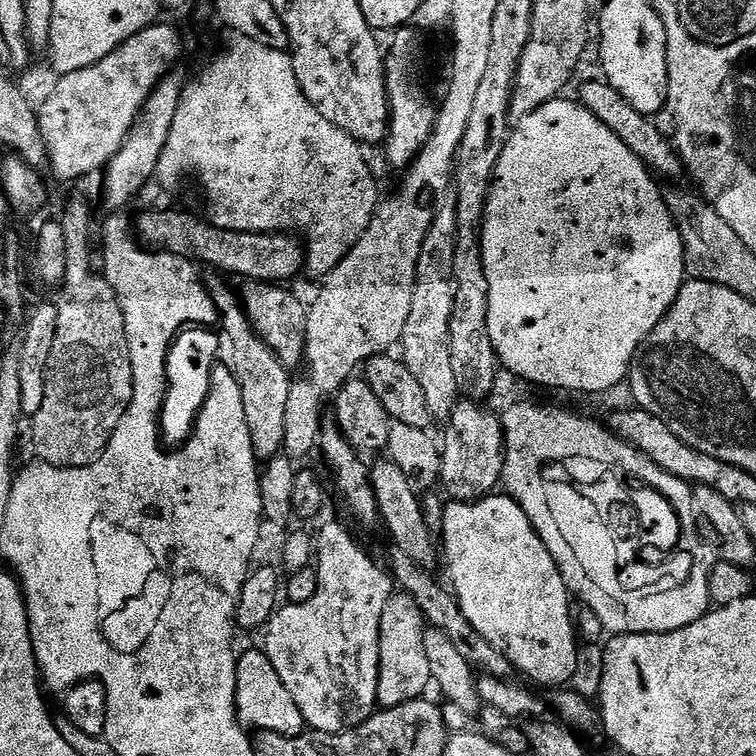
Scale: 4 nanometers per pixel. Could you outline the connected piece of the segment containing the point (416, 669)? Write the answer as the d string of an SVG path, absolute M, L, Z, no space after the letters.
M403 590L393 591L392 597L386 602L386 610L382 610L382 622L380 623L380 674L378 676L377 705L380 708L393 708L402 706L402 702L419 700L425 695L424 692L433 683L430 674L430 661L426 659L426 642L424 634L426 621L418 602Z

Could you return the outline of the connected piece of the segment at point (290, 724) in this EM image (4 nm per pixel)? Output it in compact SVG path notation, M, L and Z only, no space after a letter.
M263 650L239 653L236 662L236 717L245 729L256 732L277 732L297 736L305 731L302 710L298 710L290 690L286 690L282 678L278 678L278 670L270 666L270 658Z

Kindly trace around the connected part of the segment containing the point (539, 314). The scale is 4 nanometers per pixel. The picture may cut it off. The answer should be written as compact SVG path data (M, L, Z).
M557 98L546 102L538 110L534 110L529 116L524 117L511 129L508 141L504 143L504 149L498 158L496 176L492 179L492 187L487 193L487 196L489 196L488 205L484 208L484 249L482 249L482 255L486 266L486 282L490 282L490 310L488 311L490 342L494 342L496 358L501 365L505 369L509 368L514 375L521 376L524 380L529 380L532 384L541 384L544 388L561 388L564 392L608 392L611 388L618 387L623 380L625 383L629 379L632 371L632 362L635 360L636 353L639 352L642 342L652 333L654 326L658 326L658 322L662 322L662 318L668 313L670 306L678 298L680 287L686 279L684 247L682 246L682 238L676 225L676 219L673 218L672 211L668 209L665 193L663 191L660 193L660 188L656 185L657 177L653 175L648 165L639 160L634 154L634 150L630 150L630 146L626 146L626 142L622 142L622 138L618 138L618 134L614 134L614 130L610 130L610 126L606 126L598 118L594 118L594 114L590 114L590 110L586 110L583 104L575 99L572 99L573 101L564 99Z

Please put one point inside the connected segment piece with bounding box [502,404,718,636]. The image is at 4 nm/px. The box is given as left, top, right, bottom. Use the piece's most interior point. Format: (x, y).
(636, 580)

